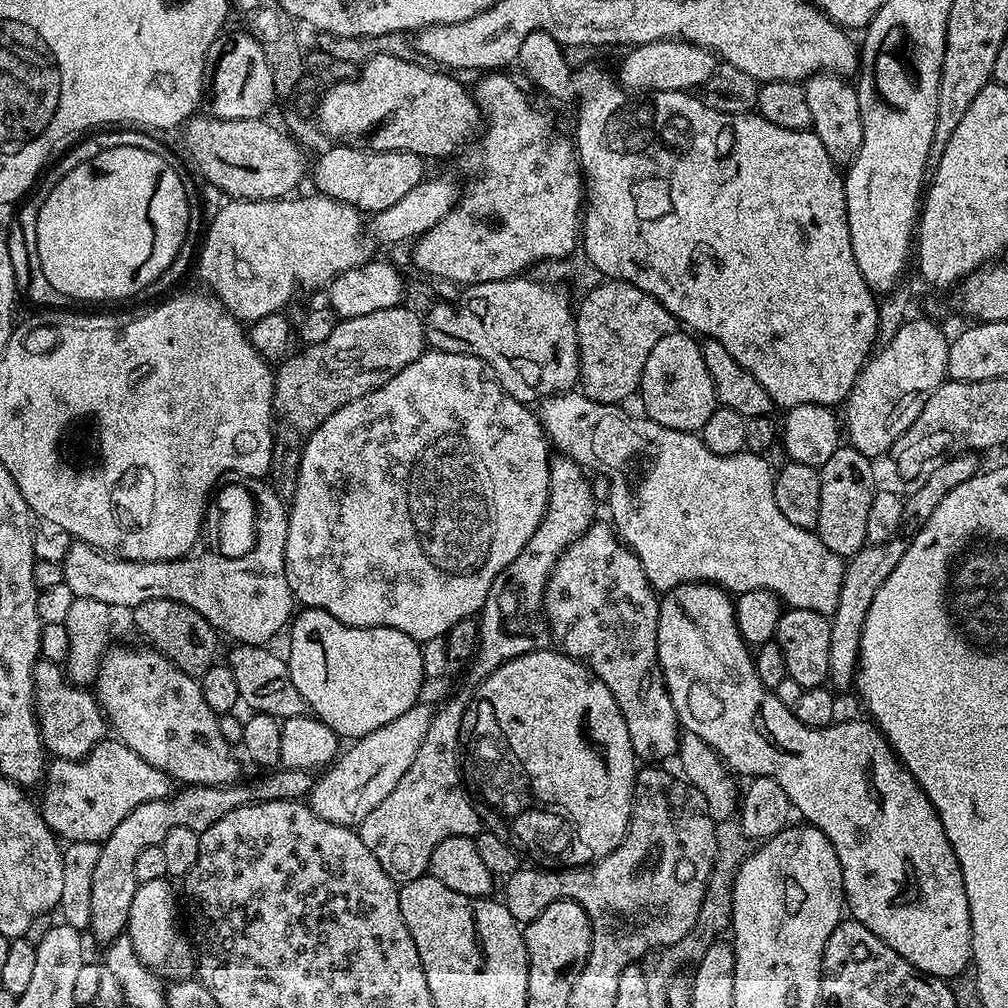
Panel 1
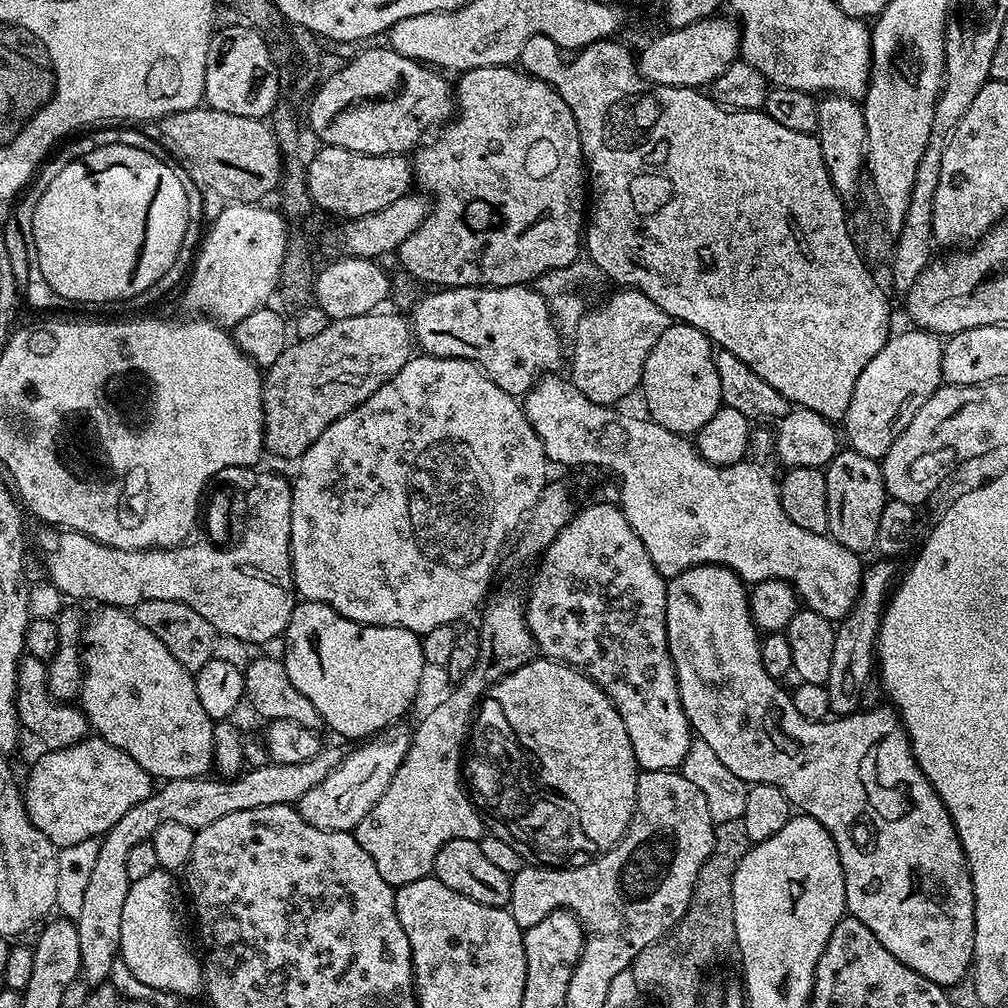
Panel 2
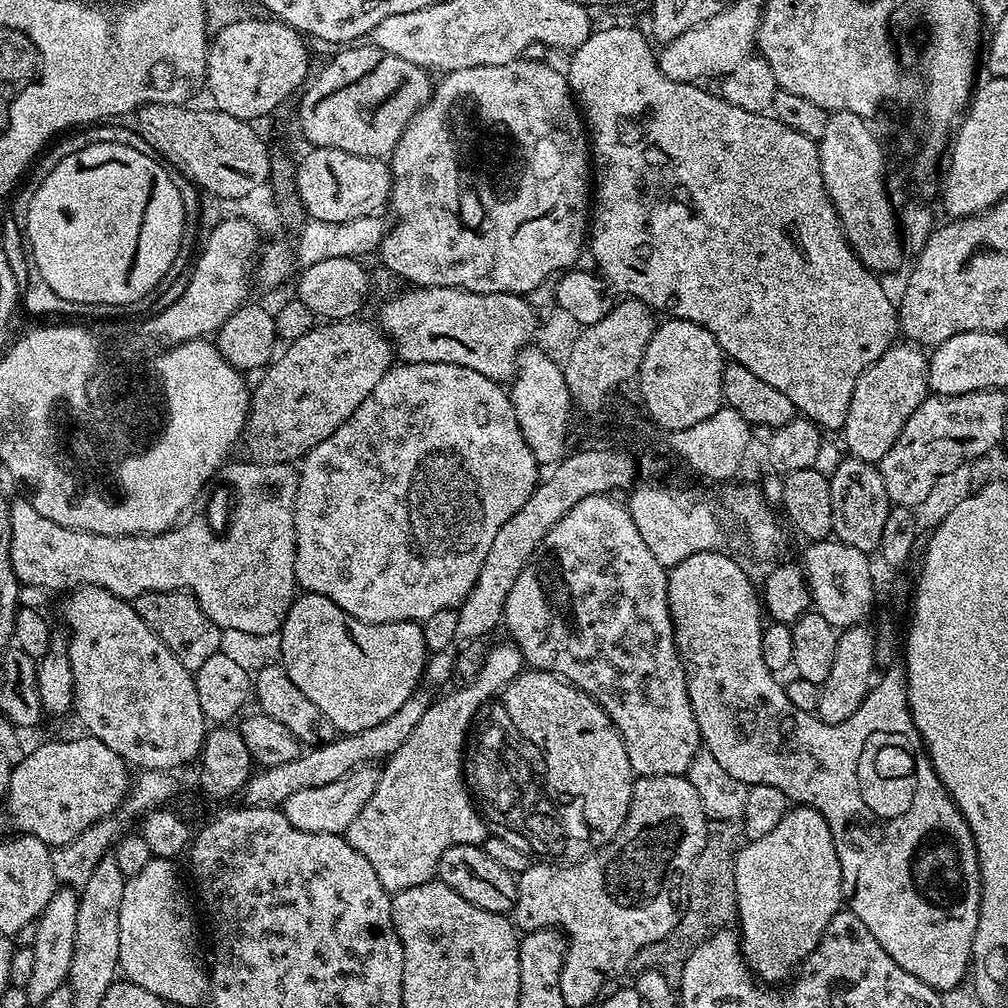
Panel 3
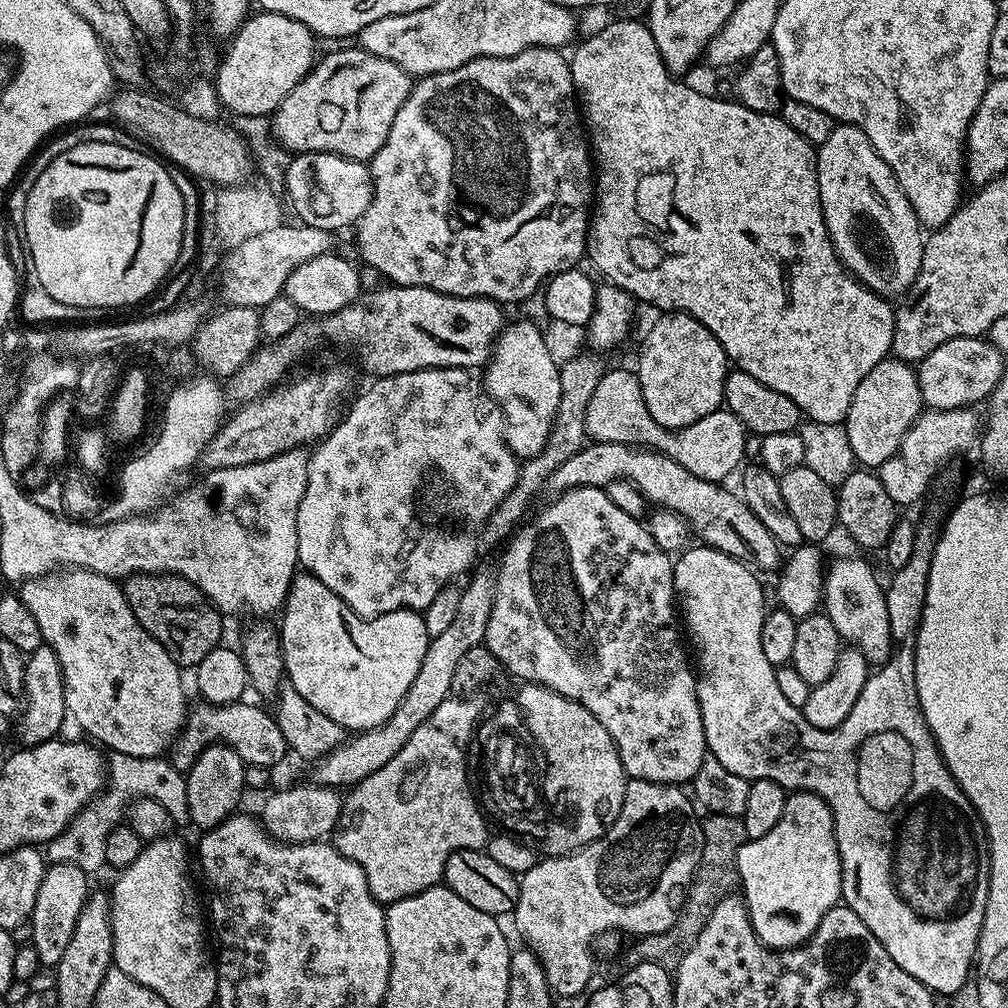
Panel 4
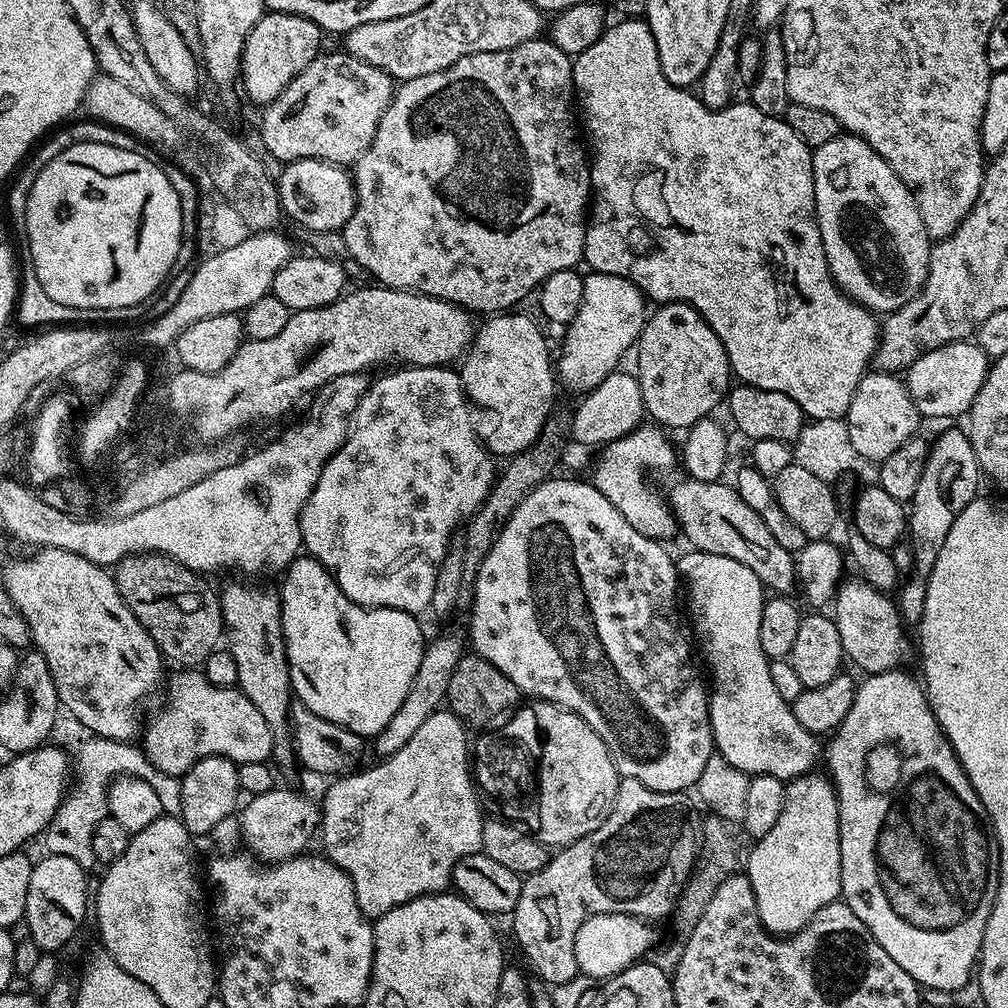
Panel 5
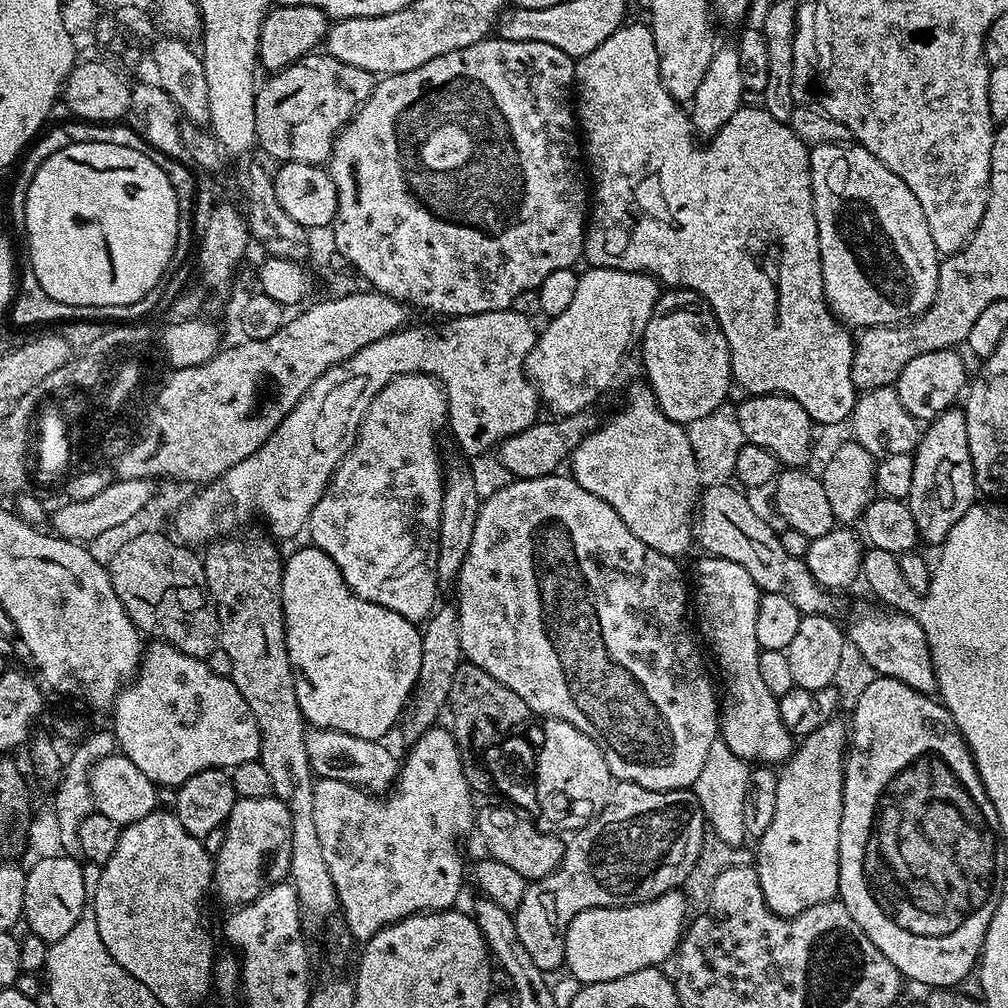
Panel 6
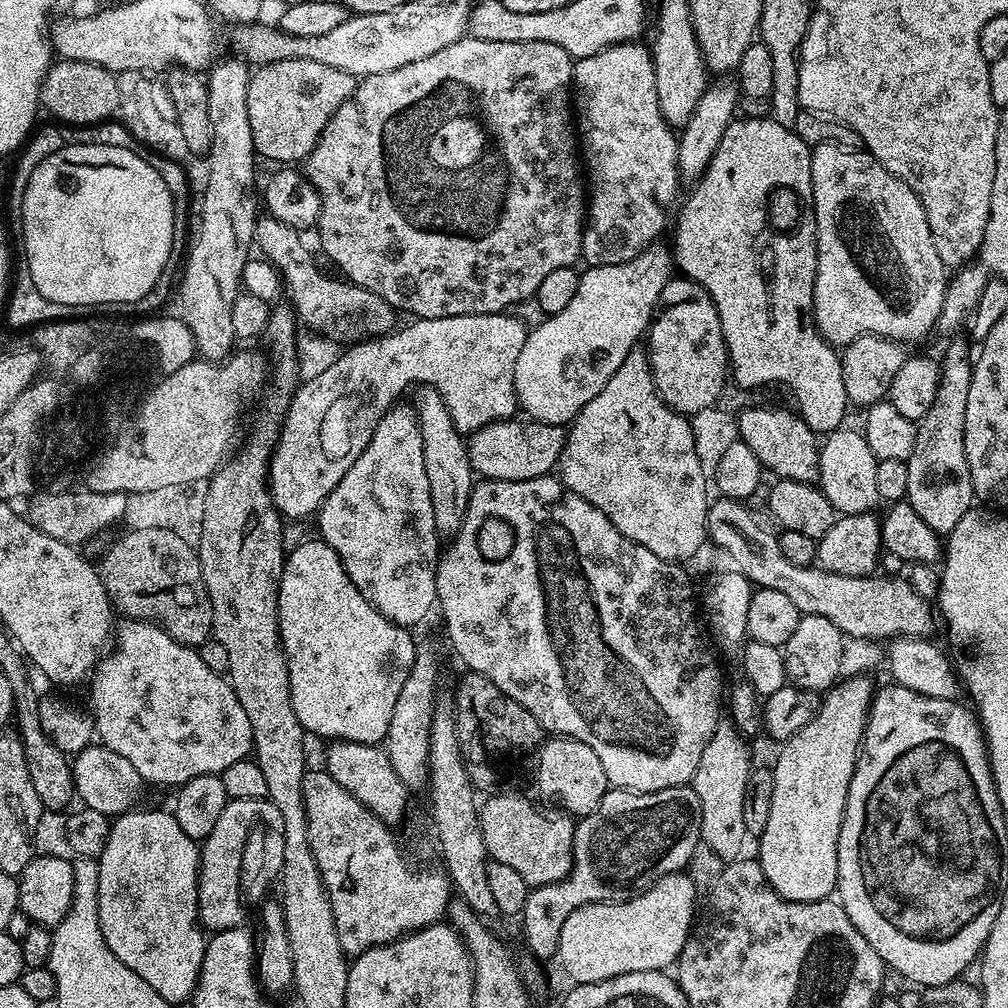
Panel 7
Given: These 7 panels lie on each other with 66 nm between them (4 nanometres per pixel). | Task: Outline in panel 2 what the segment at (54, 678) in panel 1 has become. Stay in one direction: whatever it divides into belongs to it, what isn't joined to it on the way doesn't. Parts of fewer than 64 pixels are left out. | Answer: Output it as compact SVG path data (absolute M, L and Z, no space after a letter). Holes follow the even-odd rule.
M23 655L18 666L16 683L16 716L25 733L33 732L48 750L65 748L80 743L89 735L90 725L84 711L75 703L55 700L48 689L48 666L37 656Z

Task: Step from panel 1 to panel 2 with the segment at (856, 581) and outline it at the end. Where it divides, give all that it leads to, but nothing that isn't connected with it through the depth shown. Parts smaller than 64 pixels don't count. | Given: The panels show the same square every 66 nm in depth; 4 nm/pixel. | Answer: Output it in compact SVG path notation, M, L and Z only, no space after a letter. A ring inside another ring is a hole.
M876 558L872 565L863 569L860 578L860 592L852 608L844 619L835 625L834 659L830 662L830 678L826 685L830 694L830 706L837 717L848 716L861 707L864 687L868 679L873 679L876 659L876 638L879 632L880 618L886 601L890 596L893 561L888 558Z

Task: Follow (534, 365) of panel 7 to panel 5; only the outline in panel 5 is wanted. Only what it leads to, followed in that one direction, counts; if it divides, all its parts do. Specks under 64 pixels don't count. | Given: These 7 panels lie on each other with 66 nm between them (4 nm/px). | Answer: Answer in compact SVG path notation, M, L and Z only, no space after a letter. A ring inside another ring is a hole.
M589 271L587 275L583 277L584 279L584 293L582 294L581 306L578 308L577 316L573 318L572 322L567 325L566 331L568 333L564 336L564 345L560 348L560 356L558 352L558 359L554 364L554 371L558 377L559 383L564 384L572 392L580 392L579 394L587 394L592 391L593 388L597 388L604 379L606 379L612 372L617 371L621 367L620 359L624 355L631 353L633 351L634 345L640 338L640 331L644 329L644 321L646 319L646 311L644 312L644 304L646 305L646 297L643 292L641 292L638 286L634 286L632 280L627 280L621 276L615 276L614 274L602 274L601 272Z

